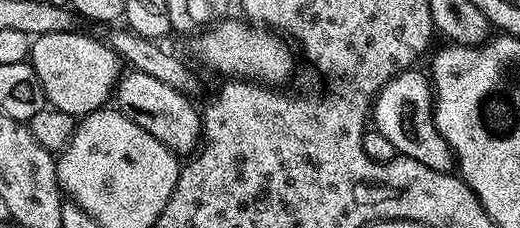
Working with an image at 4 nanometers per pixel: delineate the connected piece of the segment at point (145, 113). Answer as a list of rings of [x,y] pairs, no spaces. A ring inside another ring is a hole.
[[[133,69],[121,75],[116,87],[117,109],[121,110],[124,116],[128,116],[132,124],[140,124],[144,132],[156,136],[160,144],[164,144],[179,156],[193,155],[202,136],[202,116],[199,107],[194,107],[190,101],[187,95],[176,88],[170,88],[155,77]]]

